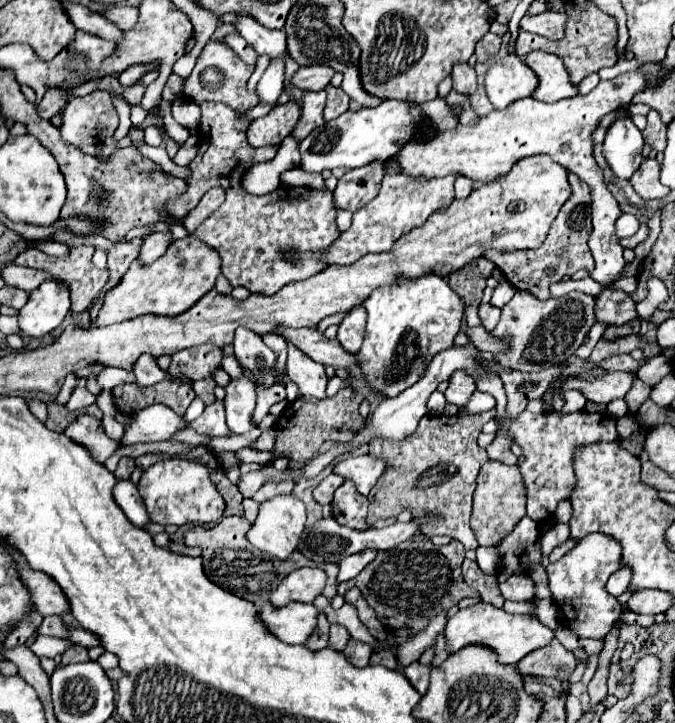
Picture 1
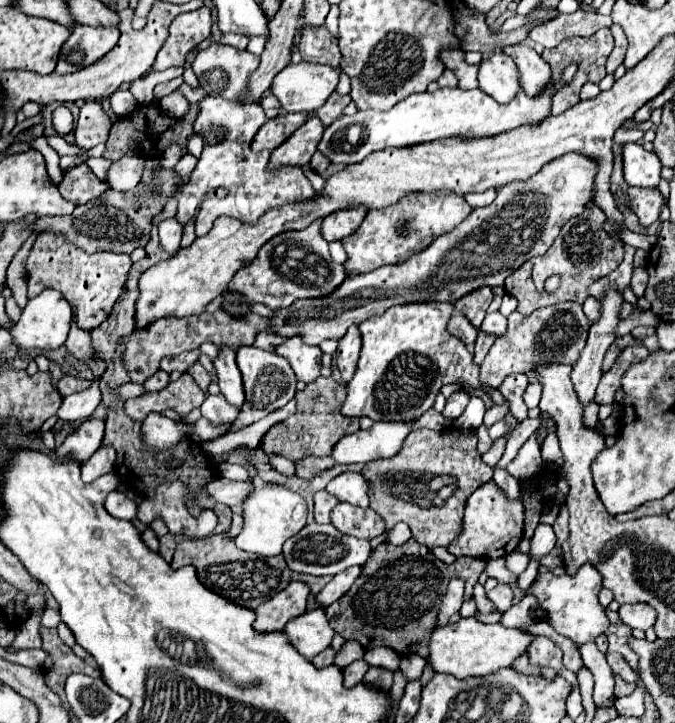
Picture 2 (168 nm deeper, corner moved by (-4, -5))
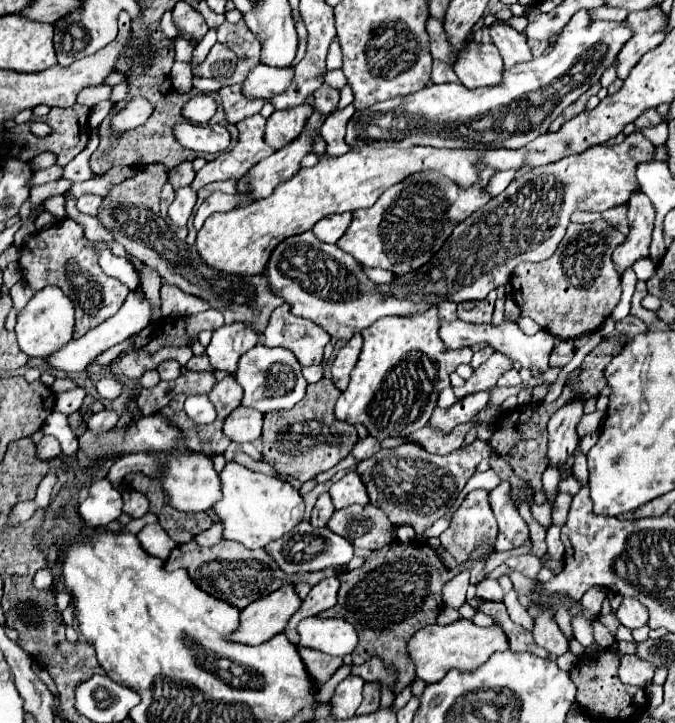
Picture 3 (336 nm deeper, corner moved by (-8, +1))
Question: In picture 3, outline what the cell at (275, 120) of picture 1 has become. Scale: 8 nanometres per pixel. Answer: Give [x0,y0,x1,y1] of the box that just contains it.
[265,104,313,150]

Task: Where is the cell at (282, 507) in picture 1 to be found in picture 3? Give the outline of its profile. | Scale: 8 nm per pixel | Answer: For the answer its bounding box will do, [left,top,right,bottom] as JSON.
[213,462,305,550]

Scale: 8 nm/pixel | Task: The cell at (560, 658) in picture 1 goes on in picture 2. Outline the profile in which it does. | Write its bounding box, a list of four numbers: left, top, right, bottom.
[527,636,565,672]

